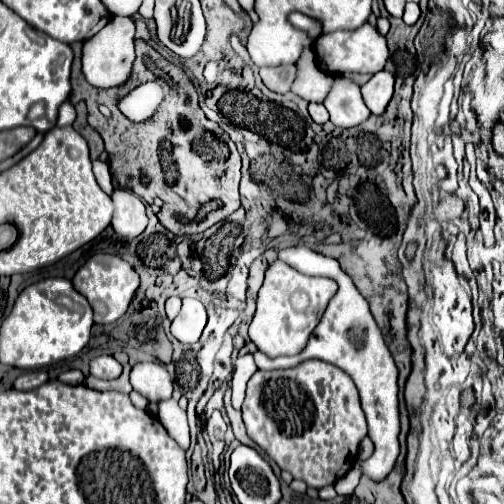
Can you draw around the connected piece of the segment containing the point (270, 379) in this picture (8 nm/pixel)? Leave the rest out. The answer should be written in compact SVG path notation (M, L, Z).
M307 360L289 370L255 372L247 384L247 396L243 400L243 422L249 438L259 444L281 470L293 474L293 478L307 482L309 488L325 488L343 478L357 460L359 442L367 436L365 414L359 404L359 394L349 376L327 362Z

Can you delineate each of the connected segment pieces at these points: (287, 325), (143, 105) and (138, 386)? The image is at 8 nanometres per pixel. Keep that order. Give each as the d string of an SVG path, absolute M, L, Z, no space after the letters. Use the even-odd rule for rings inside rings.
M281 260L273 262L267 268L265 282L259 290L257 298L257 312L249 326L251 342L269 358L277 356L295 356L305 346L309 336L313 334L315 326L319 324L329 300L335 296L337 284L331 278L313 278L305 276Z
M143 84L143 86L135 88L129 96L125 96L119 102L119 108L129 120L143 122L143 120L147 120L147 116L153 116L155 108L159 108L161 100L163 100L161 86Z
M141 362L135 364L131 370L131 386L149 402L161 402L165 398L171 398L174 390L174 379L163 364L155 362ZM149 366L157 370L149 370Z

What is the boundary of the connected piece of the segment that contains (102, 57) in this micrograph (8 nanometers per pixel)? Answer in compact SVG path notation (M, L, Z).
M115 16L107 28L97 32L93 38L83 42L83 76L93 88L117 88L123 86L133 70L133 60L135 60L135 50L133 50L133 40L135 40L135 22L131 18L119 18Z

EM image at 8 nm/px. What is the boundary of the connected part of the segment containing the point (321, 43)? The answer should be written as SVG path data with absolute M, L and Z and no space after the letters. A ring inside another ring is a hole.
M365 24L365 28L359 28L359 32L331 32L327 36L319 36L315 42L315 56L317 64L323 72L327 74L351 74L351 72L361 72L361 74L375 74L383 70L387 62L387 42L385 36L377 32L371 24Z

